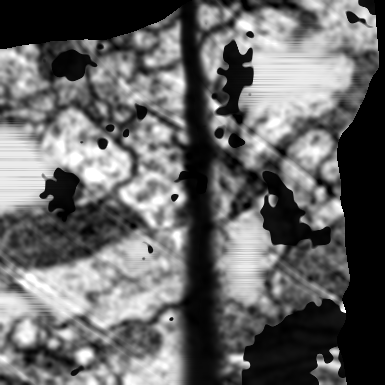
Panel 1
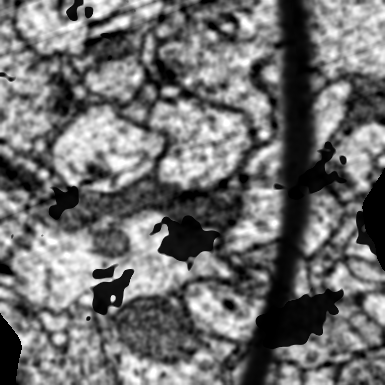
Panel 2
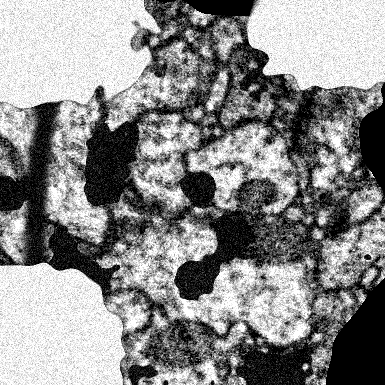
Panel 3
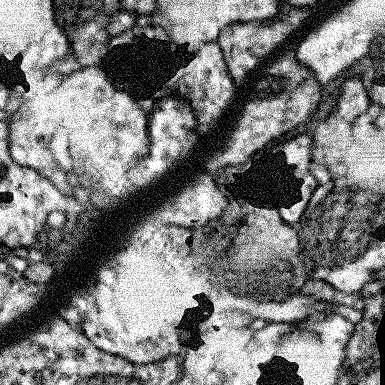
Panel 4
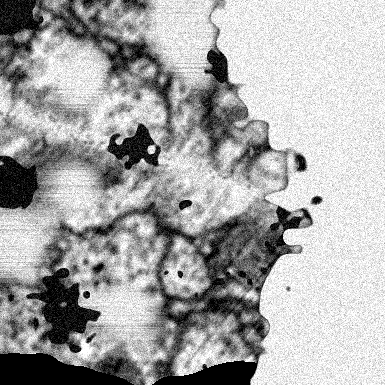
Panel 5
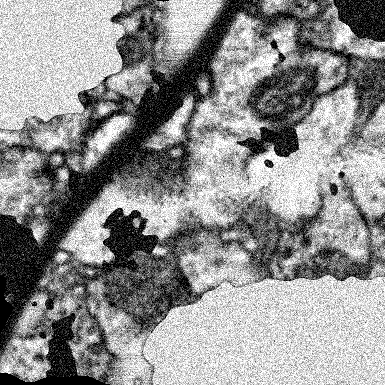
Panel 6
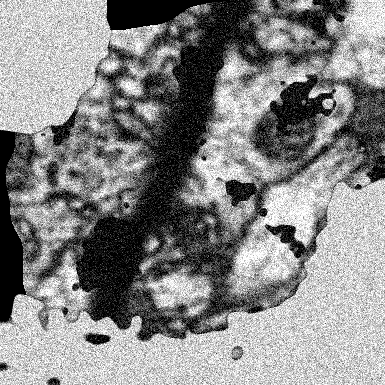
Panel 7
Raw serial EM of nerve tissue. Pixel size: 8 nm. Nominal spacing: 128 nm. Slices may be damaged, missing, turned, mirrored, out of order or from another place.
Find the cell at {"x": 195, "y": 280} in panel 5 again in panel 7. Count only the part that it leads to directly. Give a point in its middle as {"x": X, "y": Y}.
{"x": 183, "y": 294}

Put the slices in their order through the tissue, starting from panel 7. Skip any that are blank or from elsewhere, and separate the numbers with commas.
7, 6, 2, 3, 1, 4, 5

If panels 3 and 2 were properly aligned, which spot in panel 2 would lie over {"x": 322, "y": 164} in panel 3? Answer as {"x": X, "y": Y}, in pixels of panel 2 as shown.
{"x": 30, "y": 129}

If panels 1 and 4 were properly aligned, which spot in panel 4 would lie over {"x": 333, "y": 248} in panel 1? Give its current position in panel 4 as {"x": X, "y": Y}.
{"x": 363, "y": 198}

